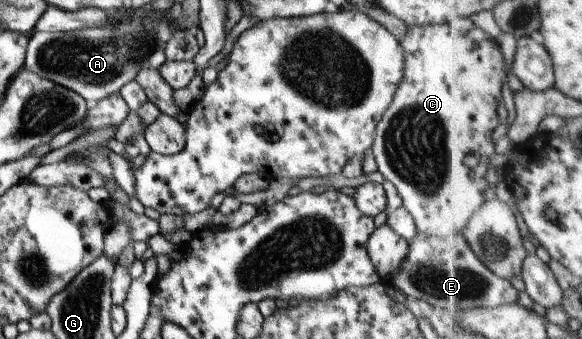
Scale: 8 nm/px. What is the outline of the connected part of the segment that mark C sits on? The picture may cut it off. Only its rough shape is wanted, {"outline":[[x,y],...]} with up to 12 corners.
{"outline":[[473,18],[408,26],[372,153],[419,233],[486,205],[510,63]]}

